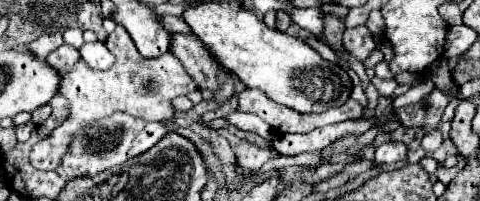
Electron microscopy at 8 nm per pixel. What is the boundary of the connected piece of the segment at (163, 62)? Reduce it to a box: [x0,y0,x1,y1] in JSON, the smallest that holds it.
[30,25,196,169]

